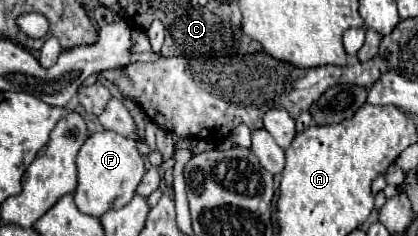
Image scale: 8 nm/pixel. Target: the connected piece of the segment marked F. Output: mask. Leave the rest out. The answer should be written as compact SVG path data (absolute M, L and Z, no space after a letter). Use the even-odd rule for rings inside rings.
M114 131L92 133L78 151L78 187L74 193L76 207L94 217L102 217L110 209L122 209L136 195L136 189L146 173L144 157L138 151L138 141Z

